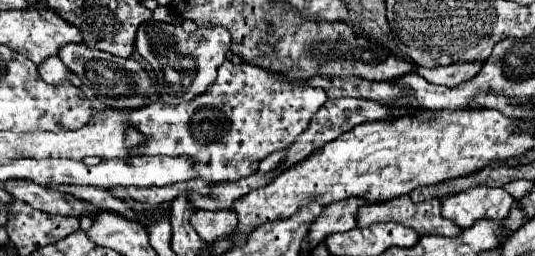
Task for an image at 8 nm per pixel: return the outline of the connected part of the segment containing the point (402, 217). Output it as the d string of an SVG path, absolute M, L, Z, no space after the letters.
M400 195L396 199L366 205L358 211L358 227L370 227L374 223L400 223L404 227L412 227L418 235L446 235L458 237L462 229L452 221L444 219L440 199L428 199L420 203L412 203L410 195Z

